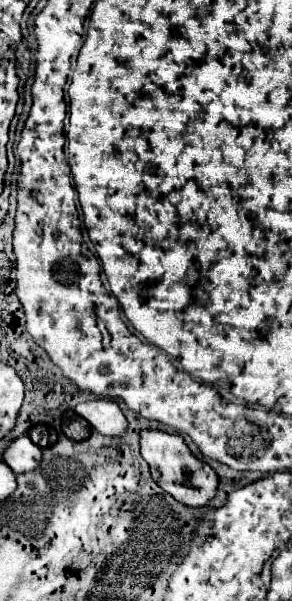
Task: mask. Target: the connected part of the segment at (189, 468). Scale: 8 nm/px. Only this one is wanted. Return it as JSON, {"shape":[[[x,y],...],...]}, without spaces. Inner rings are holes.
{"shape":[[[143,430],[141,432],[141,456],[149,464],[153,480],[167,494],[171,494],[177,502],[183,502],[189,508],[203,508],[209,504],[209,500],[215,498],[217,488],[219,488],[219,478],[215,470],[209,464],[197,460],[189,452],[181,436],[159,432],[159,430]]]}

